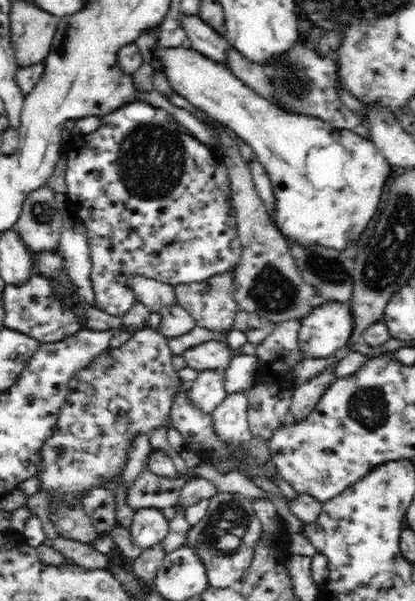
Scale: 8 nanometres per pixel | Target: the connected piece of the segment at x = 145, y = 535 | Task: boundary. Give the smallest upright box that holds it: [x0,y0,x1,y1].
[130,507,169,551]

